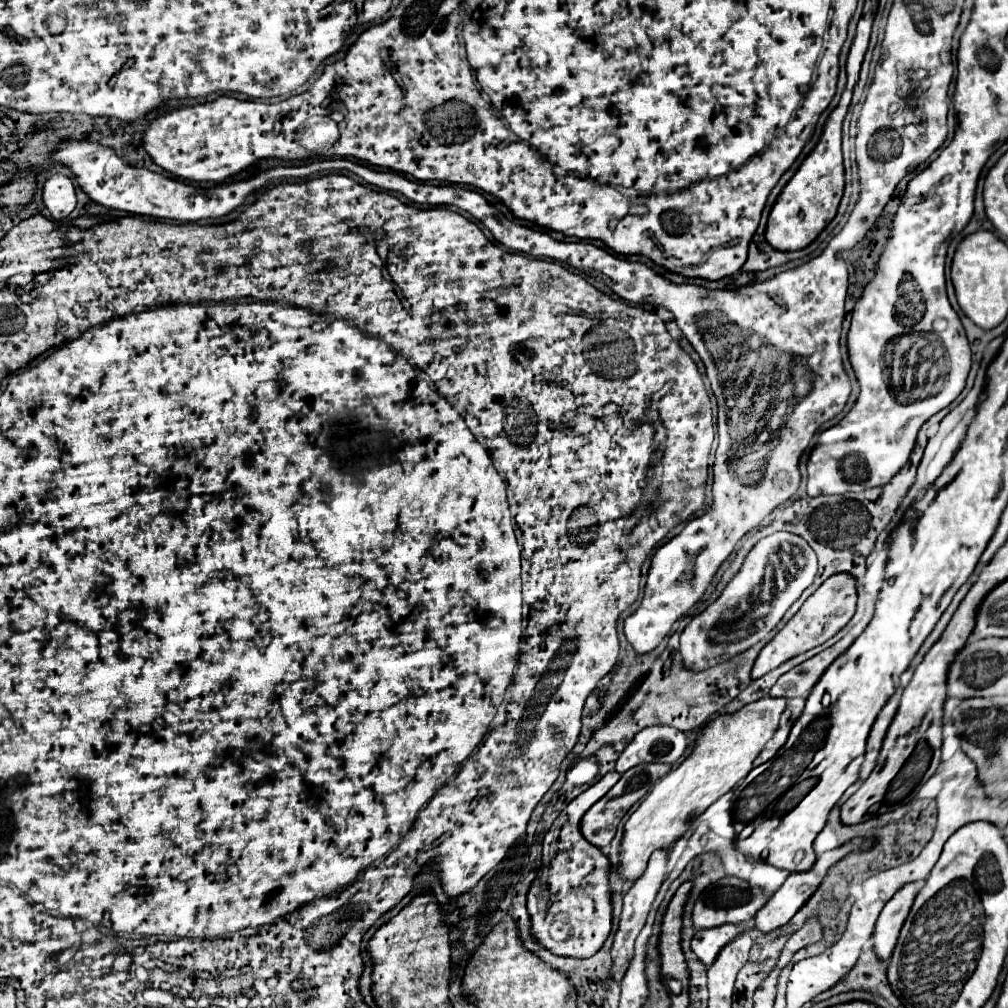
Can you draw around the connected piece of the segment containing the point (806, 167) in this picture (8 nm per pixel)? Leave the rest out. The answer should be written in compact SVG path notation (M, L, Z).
M845 88L837 106L837 118L829 118L819 144L805 158L797 174L787 182L779 194L767 222L765 238L779 252L795 252L809 246L819 232L835 218L837 206L843 196L843 158L841 158L841 124L851 102L853 88Z

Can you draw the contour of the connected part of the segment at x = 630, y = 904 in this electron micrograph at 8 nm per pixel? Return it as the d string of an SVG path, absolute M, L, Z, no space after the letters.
M655 850L655 854L651 854L649 862L647 862L647 870L633 882L633 886L625 892L625 898L623 898L623 912L621 912L621 922L619 922L619 930L615 934L615 942L613 942L613 948L611 948L611 956L613 956L613 970L611 970L611 976L619 982L629 966L629 960L633 956L633 942L637 938L637 934L641 932L645 920L647 920L647 914L651 910L651 904L665 880L665 872L667 872L667 862L669 862L669 850Z

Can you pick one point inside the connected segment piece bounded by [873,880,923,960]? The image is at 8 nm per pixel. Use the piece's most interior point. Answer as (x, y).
(892, 917)

